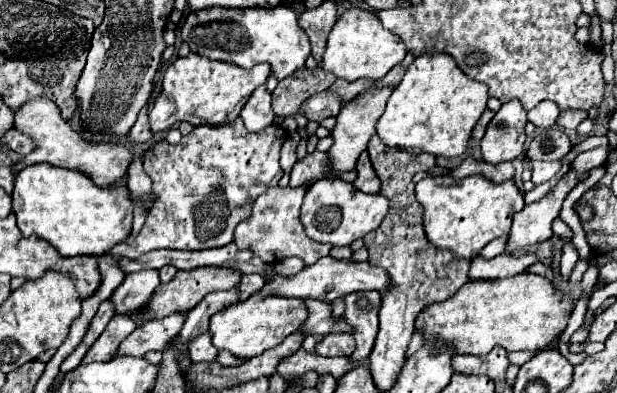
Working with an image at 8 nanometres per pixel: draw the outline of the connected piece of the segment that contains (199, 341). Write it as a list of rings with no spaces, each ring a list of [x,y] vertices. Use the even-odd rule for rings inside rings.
[[[207,331],[207,333],[201,333],[199,337],[195,337],[195,341],[191,341],[191,345],[189,345],[189,353],[191,353],[191,359],[195,363],[199,363],[199,361],[215,361],[217,349],[211,343],[211,333]]]

